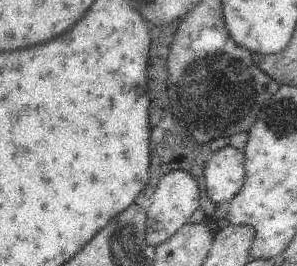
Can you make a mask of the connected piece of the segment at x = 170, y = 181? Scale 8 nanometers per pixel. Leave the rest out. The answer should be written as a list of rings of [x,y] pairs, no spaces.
[[[185,171],[170,172],[161,178],[152,194],[152,203],[146,218],[146,241],[150,247],[157,248],[167,242],[184,224],[190,222],[190,218],[199,208],[198,182]]]

